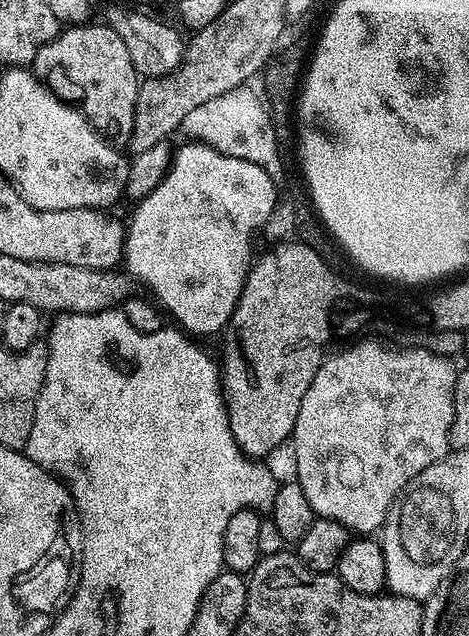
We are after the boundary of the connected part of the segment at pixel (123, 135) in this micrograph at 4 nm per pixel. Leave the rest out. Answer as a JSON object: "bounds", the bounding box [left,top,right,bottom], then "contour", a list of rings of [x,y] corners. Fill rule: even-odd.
{"bounds":[34,24,142,144],"contour":[[[72,24],[61,29],[54,40],[50,40],[42,48],[38,48],[34,63],[34,73],[45,86],[49,86],[63,102],[70,102],[82,108],[88,122],[98,133],[103,134],[113,144],[127,143],[132,131],[134,104],[142,85],[130,54],[126,50],[118,33],[107,24]]]}

